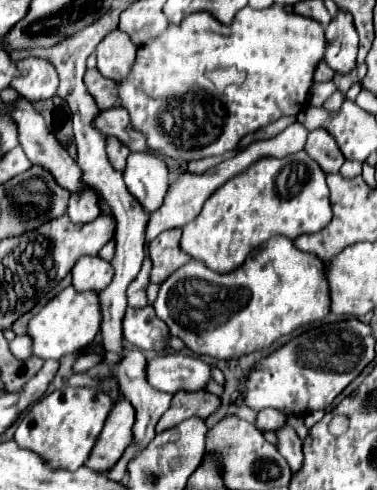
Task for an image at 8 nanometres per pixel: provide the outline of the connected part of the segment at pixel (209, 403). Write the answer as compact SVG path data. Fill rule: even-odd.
M181 390L173 396L169 410L159 418L155 432L157 434L165 432L193 416L207 418L217 408L219 408L219 398L215 394L209 394L205 390L199 390L199 392L183 392Z

